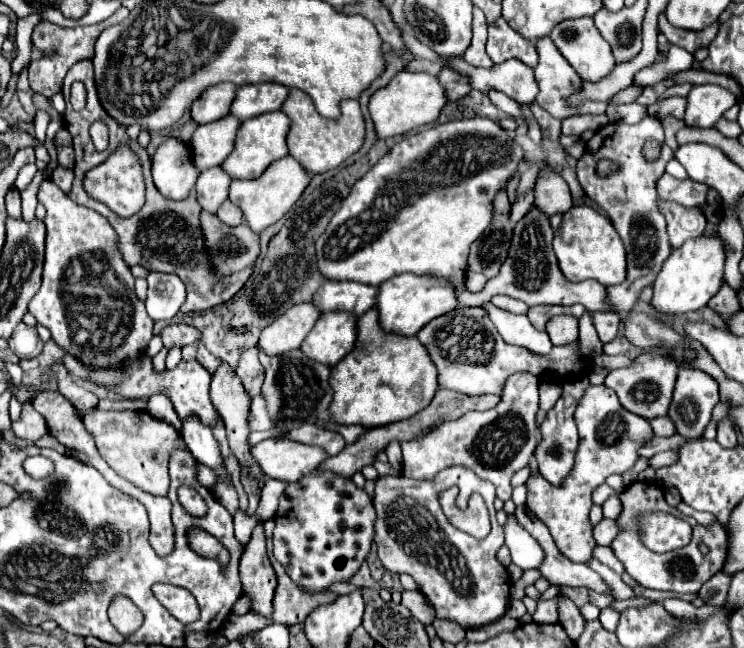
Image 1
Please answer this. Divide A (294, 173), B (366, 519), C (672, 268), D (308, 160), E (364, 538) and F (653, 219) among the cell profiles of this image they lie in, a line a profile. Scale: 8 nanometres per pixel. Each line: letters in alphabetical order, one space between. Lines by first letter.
A
B E
C
D
F

